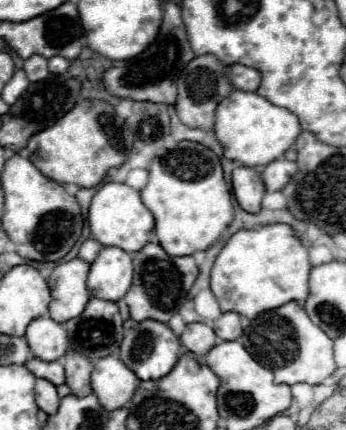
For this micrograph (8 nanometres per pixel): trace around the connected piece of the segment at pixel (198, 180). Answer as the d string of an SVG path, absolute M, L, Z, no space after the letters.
M181 141L175 151L151 163L149 181L141 189L141 201L153 213L157 239L171 257L207 249L233 221L231 191L223 179L219 157L193 141Z

